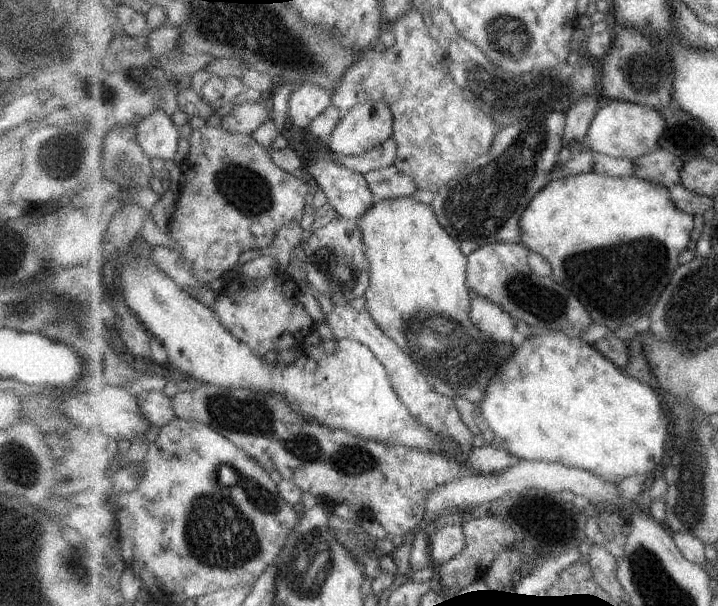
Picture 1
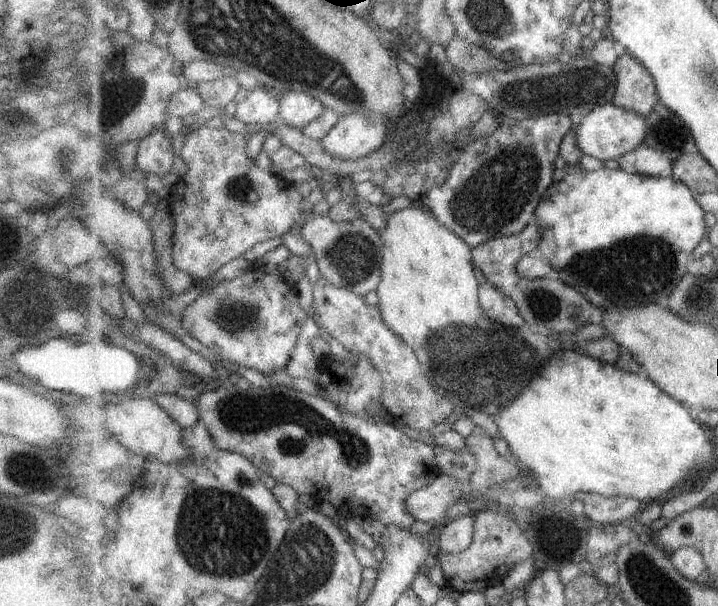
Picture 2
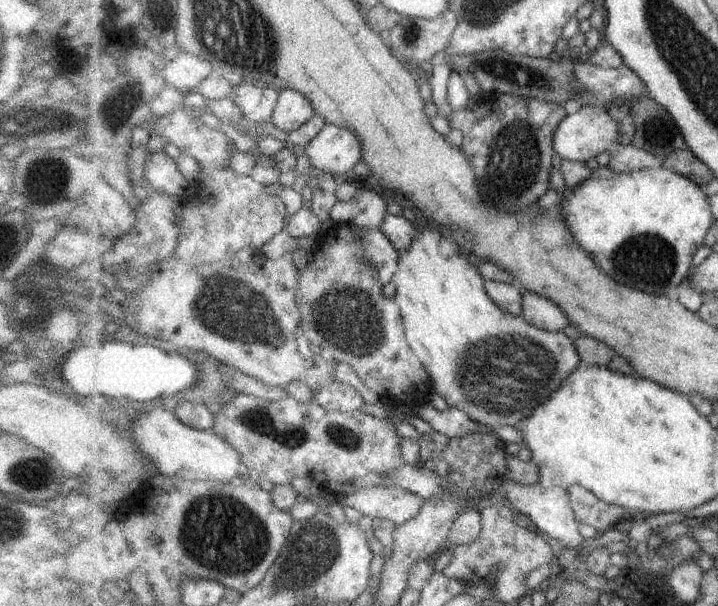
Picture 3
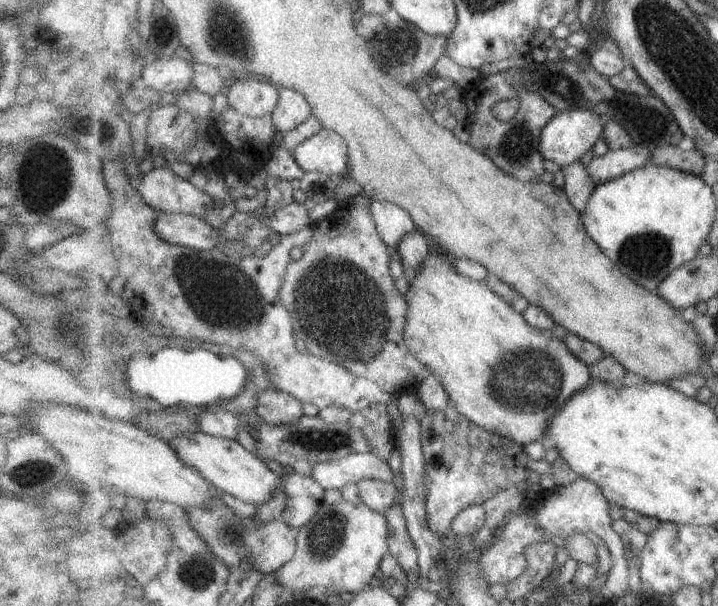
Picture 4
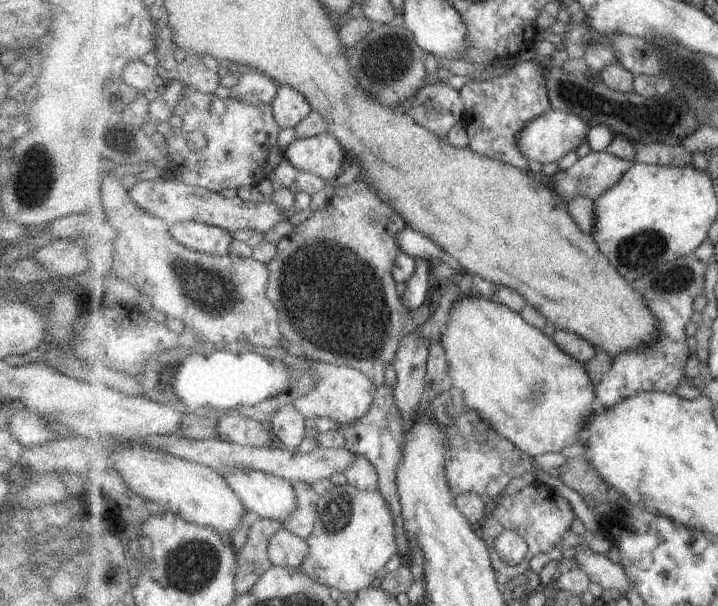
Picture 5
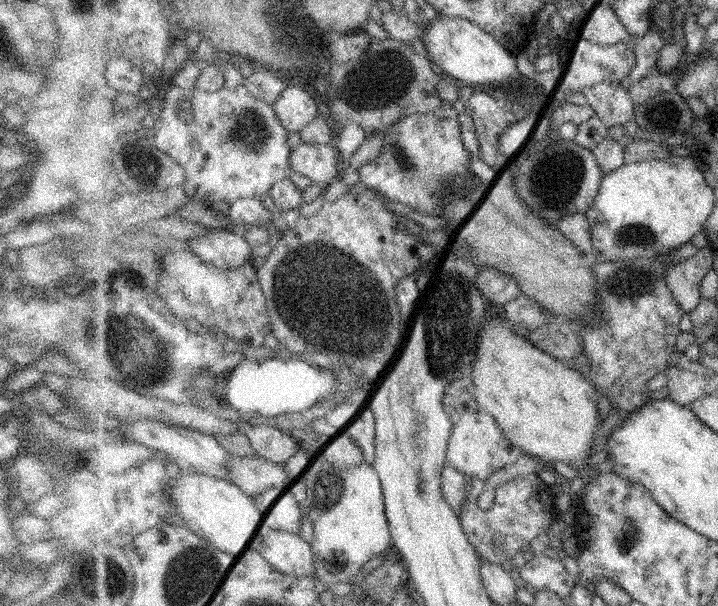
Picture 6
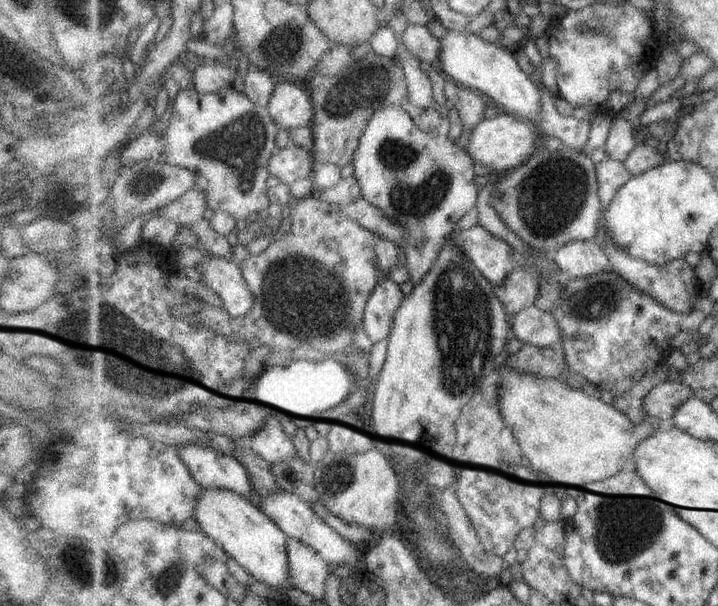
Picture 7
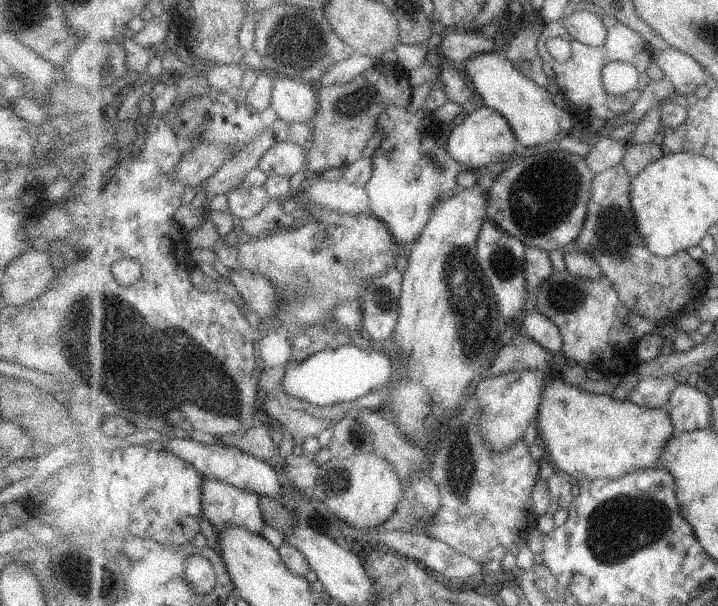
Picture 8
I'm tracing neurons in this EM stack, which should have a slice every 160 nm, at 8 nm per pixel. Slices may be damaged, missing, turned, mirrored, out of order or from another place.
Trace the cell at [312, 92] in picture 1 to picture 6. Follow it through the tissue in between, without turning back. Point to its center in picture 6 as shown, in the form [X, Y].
[297, 107]

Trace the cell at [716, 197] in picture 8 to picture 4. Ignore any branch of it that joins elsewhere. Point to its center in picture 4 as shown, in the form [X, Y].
[651, 222]

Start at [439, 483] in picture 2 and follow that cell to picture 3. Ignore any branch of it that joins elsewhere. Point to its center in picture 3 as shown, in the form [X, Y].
[392, 503]

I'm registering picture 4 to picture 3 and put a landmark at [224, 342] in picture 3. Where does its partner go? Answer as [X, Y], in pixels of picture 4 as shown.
[224, 342]

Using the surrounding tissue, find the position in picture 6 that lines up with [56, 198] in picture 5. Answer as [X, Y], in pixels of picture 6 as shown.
[60, 201]

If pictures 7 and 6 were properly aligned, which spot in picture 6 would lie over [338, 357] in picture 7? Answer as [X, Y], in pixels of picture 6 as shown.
[351, 357]

